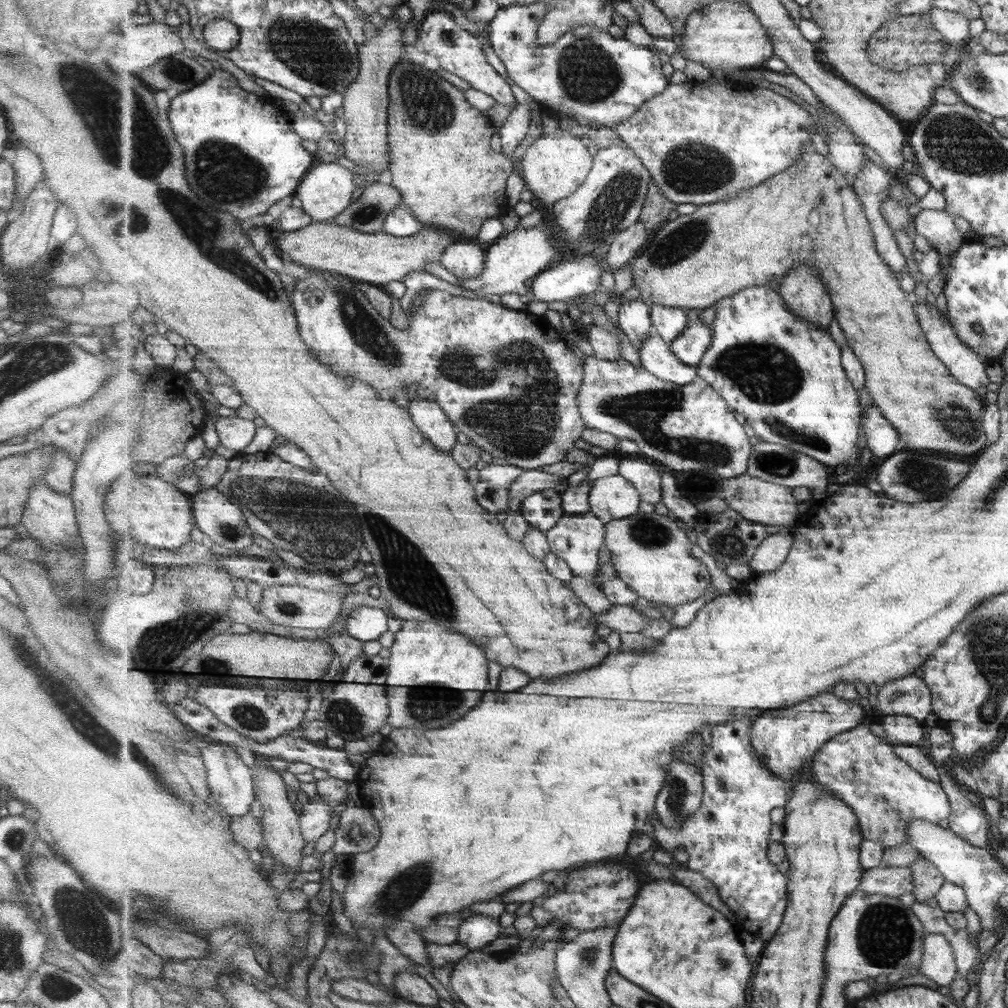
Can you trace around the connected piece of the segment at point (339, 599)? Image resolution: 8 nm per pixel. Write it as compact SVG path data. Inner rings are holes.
M275 585L263 588L262 600L256 610L267 617L273 624L302 629L331 628L341 614L344 594L336 590L313 590L303 586Z

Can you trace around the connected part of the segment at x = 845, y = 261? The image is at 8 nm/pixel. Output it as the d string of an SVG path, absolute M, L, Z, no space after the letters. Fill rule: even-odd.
M807 145L802 152L802 157L796 165L782 173L776 174L769 180L763 182L763 186L755 186L755 190L747 189L730 199L719 200L719 202L699 205L694 213L681 215L673 221L667 221L651 240L649 250L643 256L635 257L633 262L633 286L638 286L641 295L649 296L649 306L660 304L663 306L681 307L686 310L697 309L699 311L710 306L715 306L717 301L733 296L740 290L751 288L752 286L765 286L771 280L781 280L786 277L793 269L803 264L815 266L816 274L826 283L827 290L830 291L834 301L835 321L849 342L849 347L855 351L857 359L861 361L866 371L866 388L873 397L873 405L876 405L886 415L887 420L899 431L905 444L905 449L917 452L934 452L938 455L947 457L955 456L962 459L976 459L988 447L988 436L983 431L983 410L986 403L977 396L970 387L963 385L951 374L951 370L935 355L931 349L930 342L927 340L922 323L918 319L918 314L914 309L914 303L909 298L907 292L899 286L899 279L896 272L886 263L885 258L878 253L877 242L875 242L874 231L870 227L870 219L866 217L862 199L855 192L846 174L836 168L830 159L823 154L819 154L812 145Z

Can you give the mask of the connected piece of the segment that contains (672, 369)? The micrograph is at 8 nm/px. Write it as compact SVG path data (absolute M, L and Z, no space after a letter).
M654 331L639 351L642 367L660 380L681 386L693 384L698 377L698 366L693 367L681 362L673 354L671 346L671 342L664 340Z

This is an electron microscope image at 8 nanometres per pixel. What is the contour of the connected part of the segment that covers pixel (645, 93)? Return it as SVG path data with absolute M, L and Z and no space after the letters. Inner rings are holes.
M538 1L530 5L500 7L488 24L488 32L490 45L501 57L512 80L553 117L583 116L602 127L615 129L629 121L647 101L661 94L670 85L670 80L667 80L661 68L663 62L653 52L653 47L635 44L624 36L615 38L613 34L595 25L574 26L555 44L539 46L538 26L542 24L548 10L550 8L547 5Z

